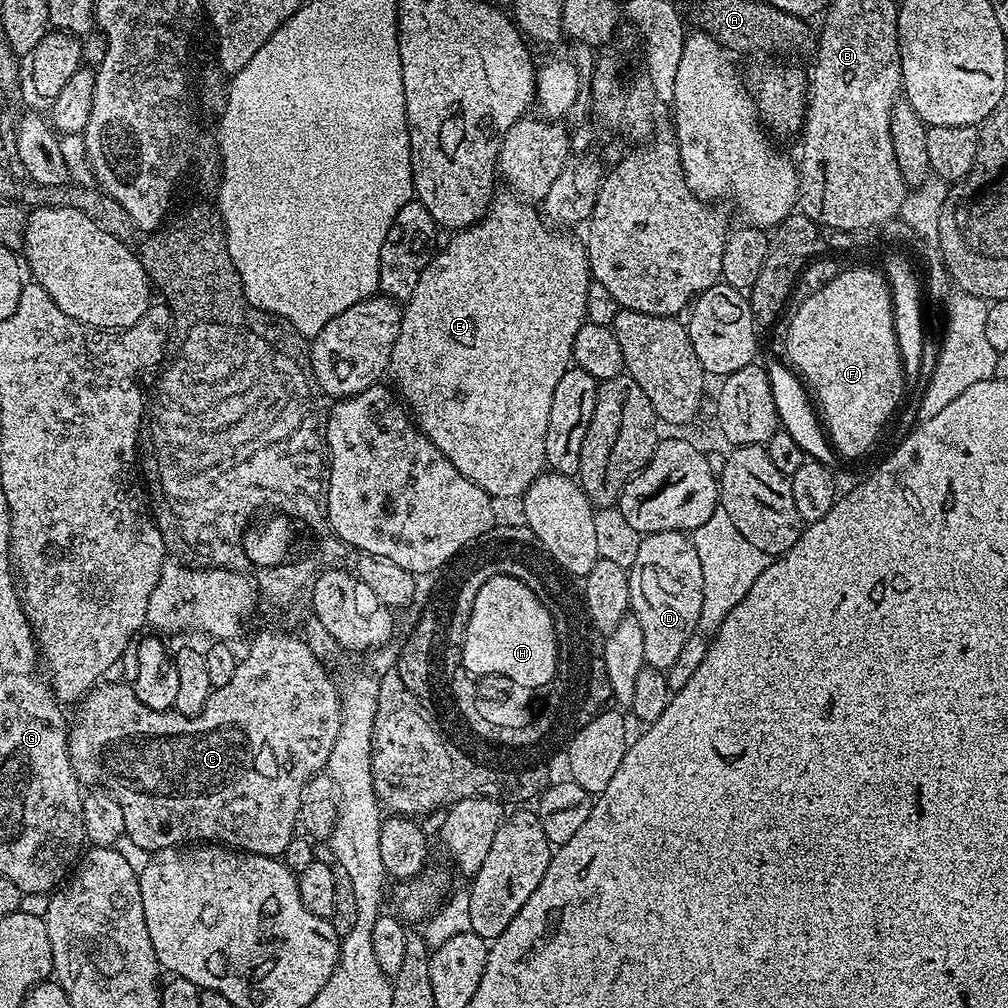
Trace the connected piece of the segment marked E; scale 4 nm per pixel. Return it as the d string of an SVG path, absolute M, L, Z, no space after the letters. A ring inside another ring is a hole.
M515 194L507 195L497 195L488 207L486 215L477 224L457 231L453 235L456 237L445 248L443 245L432 257L426 270L422 270L422 278L418 278L414 294L403 305L404 317L400 323L398 342L394 342L387 371L390 380L392 376L391 383L395 391L410 409L410 416L416 427L426 434L426 438L430 438L430 442L434 442L434 446L438 446L438 450L442 450L442 454L446 454L446 458L450 458L450 462L454 462L454 466L463 476L472 480L482 490L486 490L489 496L497 501L508 500L511 496L523 497L524 491L545 471L546 426L550 422L550 401L554 398L554 386L558 386L562 374L566 374L572 364L574 338L586 322L586 298L588 288L594 282L592 271L588 269L585 245L581 241L579 244L578 241L563 236L560 233L563 231L549 227L545 217L537 209L536 213L531 203L521 200Z

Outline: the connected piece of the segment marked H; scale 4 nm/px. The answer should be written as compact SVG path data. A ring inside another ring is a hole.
M514 577L490 578L482 590L478 590L474 610L470 610L464 645L468 648L468 668L476 668L476 672L508 672L511 680L522 680L524 683L546 682L551 685L556 680L557 647L551 615L546 606Z

